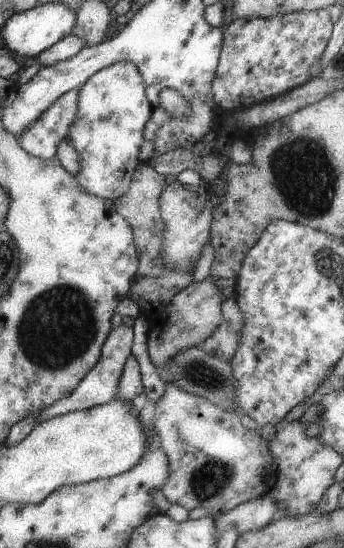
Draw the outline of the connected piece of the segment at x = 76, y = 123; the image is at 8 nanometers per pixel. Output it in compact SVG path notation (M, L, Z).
M120 61L97 70L96 74L79 87L76 118L69 126L67 141L76 152L79 170L73 175L77 186L81 186L89 196L97 196L103 200L113 201L127 192L132 175L135 174L139 148L144 141L144 126L152 116L152 104L145 96L145 84L134 64Z

